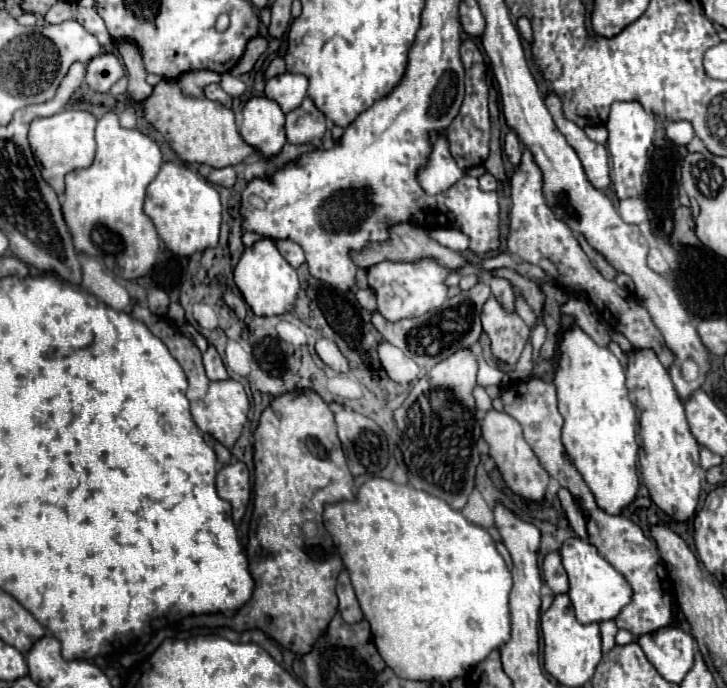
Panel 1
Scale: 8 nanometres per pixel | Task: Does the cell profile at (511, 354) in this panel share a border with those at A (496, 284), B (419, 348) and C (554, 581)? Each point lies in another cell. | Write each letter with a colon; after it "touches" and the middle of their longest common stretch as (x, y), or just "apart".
A: touches (501, 304)
B: touches (481, 312)
C: apart

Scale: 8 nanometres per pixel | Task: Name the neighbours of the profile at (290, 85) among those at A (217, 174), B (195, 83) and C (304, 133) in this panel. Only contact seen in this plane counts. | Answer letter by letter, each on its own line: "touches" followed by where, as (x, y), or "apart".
A: apart
B: apart
C: touches (297, 106)

